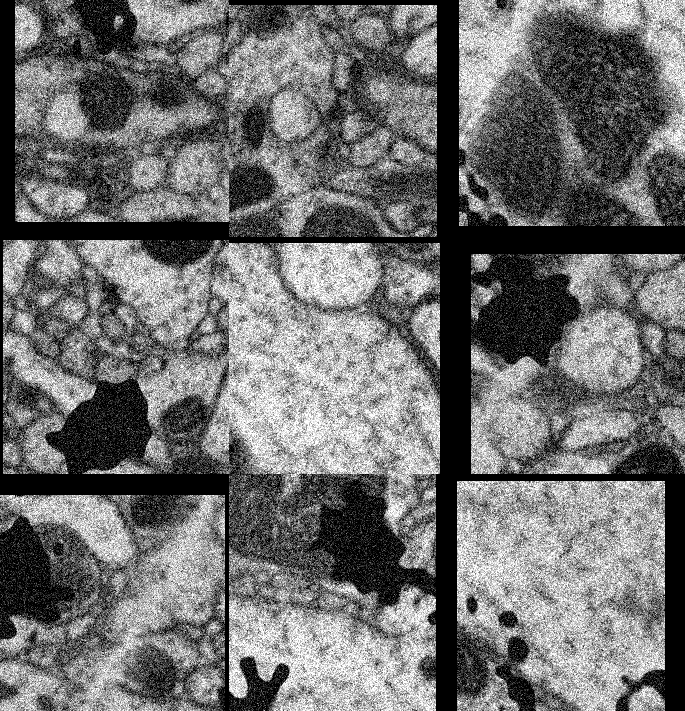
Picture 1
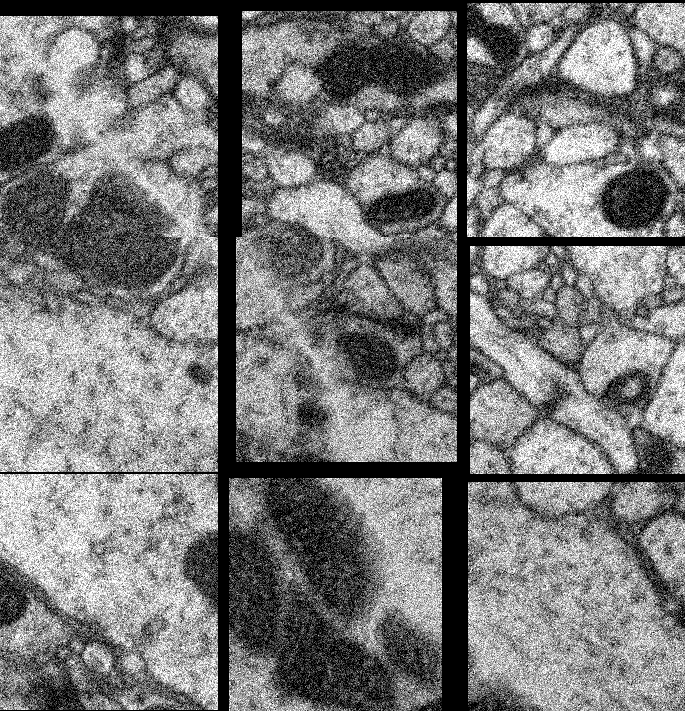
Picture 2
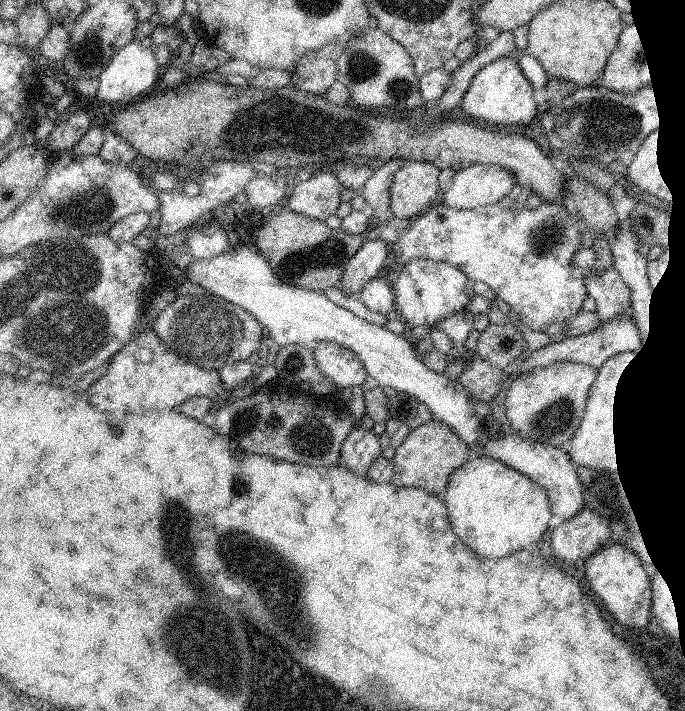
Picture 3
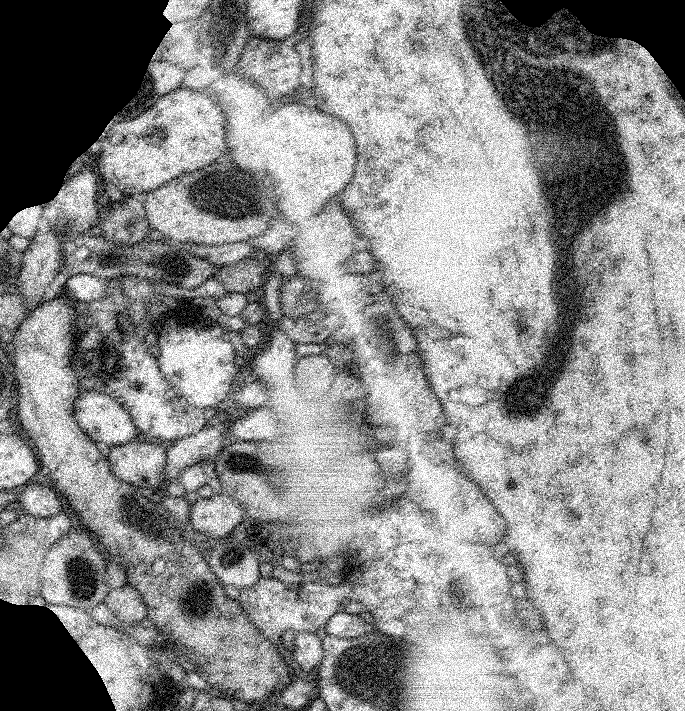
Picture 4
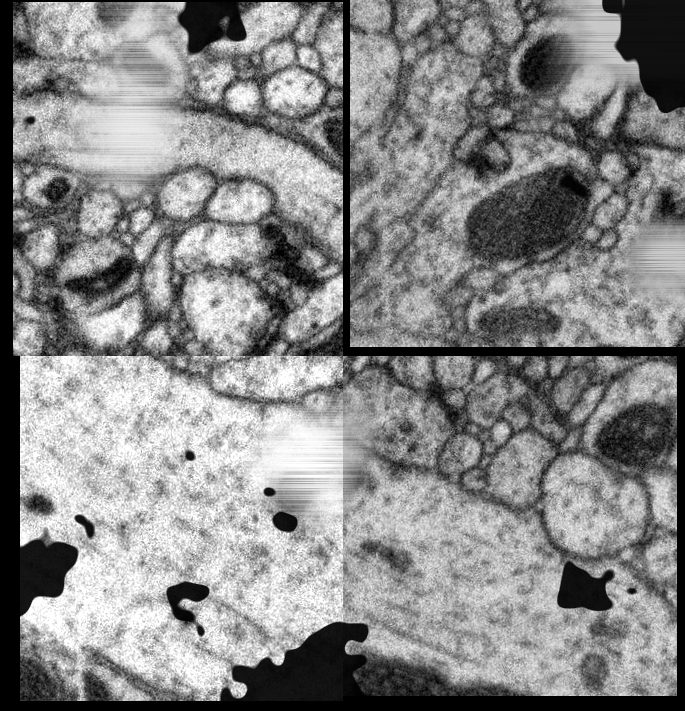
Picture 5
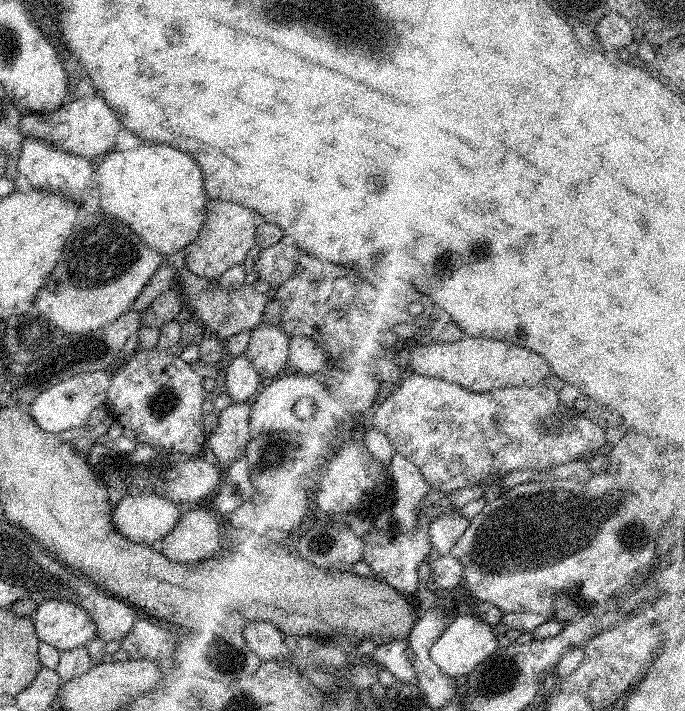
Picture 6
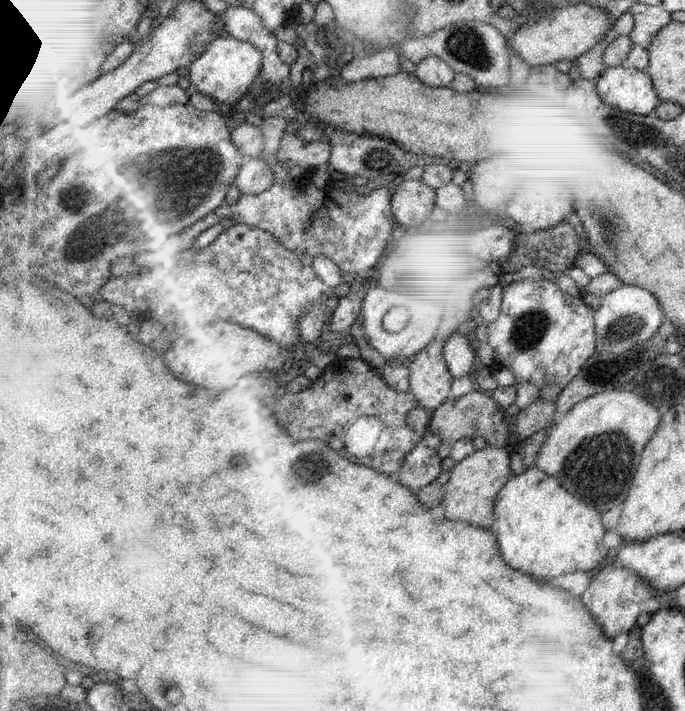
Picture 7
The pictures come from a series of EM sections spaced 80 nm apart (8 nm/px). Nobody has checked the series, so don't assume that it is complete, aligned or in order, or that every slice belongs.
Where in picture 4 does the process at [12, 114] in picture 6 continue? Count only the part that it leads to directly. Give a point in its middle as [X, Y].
[223, 32]

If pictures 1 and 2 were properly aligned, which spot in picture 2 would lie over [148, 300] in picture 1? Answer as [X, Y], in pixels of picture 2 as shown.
[604, 271]

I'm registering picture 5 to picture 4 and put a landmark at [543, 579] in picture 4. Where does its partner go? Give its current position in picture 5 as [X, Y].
[157, 383]

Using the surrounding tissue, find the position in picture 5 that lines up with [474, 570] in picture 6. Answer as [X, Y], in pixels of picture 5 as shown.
[581, 169]

